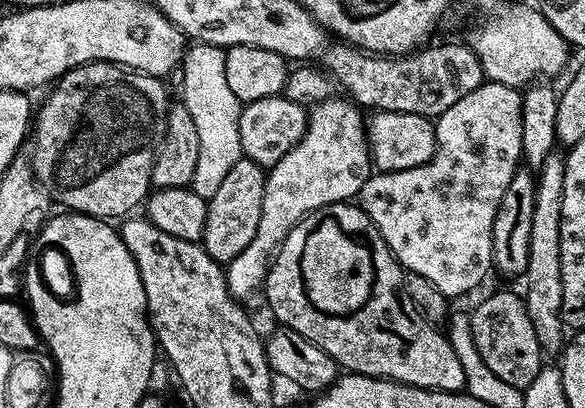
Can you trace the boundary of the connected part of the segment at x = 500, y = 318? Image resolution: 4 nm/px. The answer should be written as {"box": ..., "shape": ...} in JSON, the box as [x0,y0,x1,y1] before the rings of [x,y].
{"box":[470,293,544,390],"shape":[[[494,293],[486,297],[470,313],[471,337],[481,359],[492,372],[512,388],[526,390],[528,383],[544,367],[544,354],[537,342],[532,319],[528,317],[526,302],[514,293]]]}

